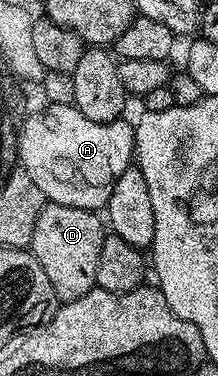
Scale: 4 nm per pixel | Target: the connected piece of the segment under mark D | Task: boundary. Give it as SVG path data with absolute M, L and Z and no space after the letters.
M49 203L42 209L39 219L35 219L31 252L43 267L43 271L47 271L47 279L58 302L74 301L94 292L99 251L107 236L102 218L100 221L97 217L100 216L91 209L63 207Z

